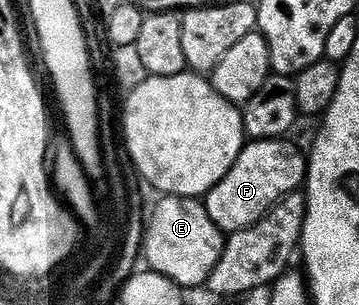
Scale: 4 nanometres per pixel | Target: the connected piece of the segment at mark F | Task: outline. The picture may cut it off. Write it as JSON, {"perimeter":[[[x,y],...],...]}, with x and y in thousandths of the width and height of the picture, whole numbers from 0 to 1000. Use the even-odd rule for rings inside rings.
{"perimeter":[[[813,452],[694,456],[655,515],[643,554],[610,580],[588,623],[574,626],[565,662],[577,711],[599,725],[616,761],[663,757],[733,711],[794,639],[830,623],[850,597],[852,498],[813,469]]]}

